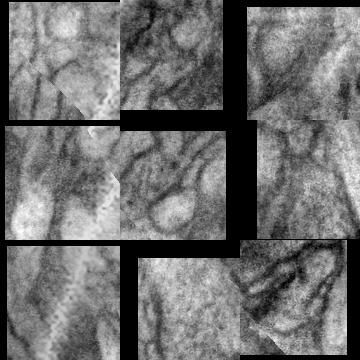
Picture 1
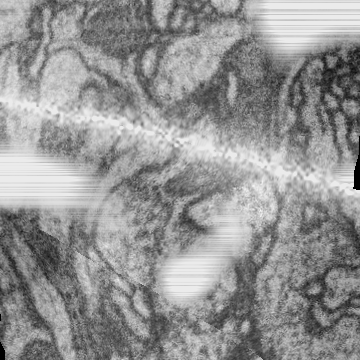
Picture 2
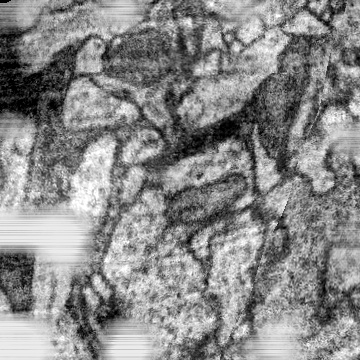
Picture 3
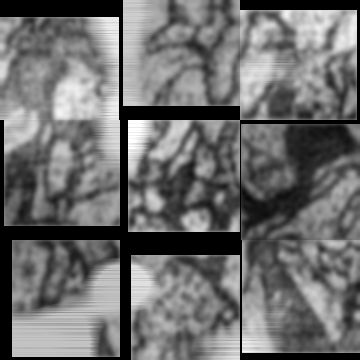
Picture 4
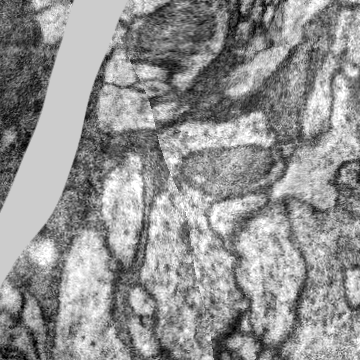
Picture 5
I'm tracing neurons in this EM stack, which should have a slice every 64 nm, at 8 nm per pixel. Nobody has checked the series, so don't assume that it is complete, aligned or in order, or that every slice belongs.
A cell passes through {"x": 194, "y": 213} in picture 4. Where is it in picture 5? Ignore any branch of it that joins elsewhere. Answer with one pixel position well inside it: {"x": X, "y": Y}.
{"x": 223, "y": 216}

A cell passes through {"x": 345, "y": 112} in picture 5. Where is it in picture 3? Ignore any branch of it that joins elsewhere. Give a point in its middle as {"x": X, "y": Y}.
{"x": 309, "y": 158}

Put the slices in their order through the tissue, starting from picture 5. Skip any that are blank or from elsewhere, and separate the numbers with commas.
5, 3, 2, 1, 4

